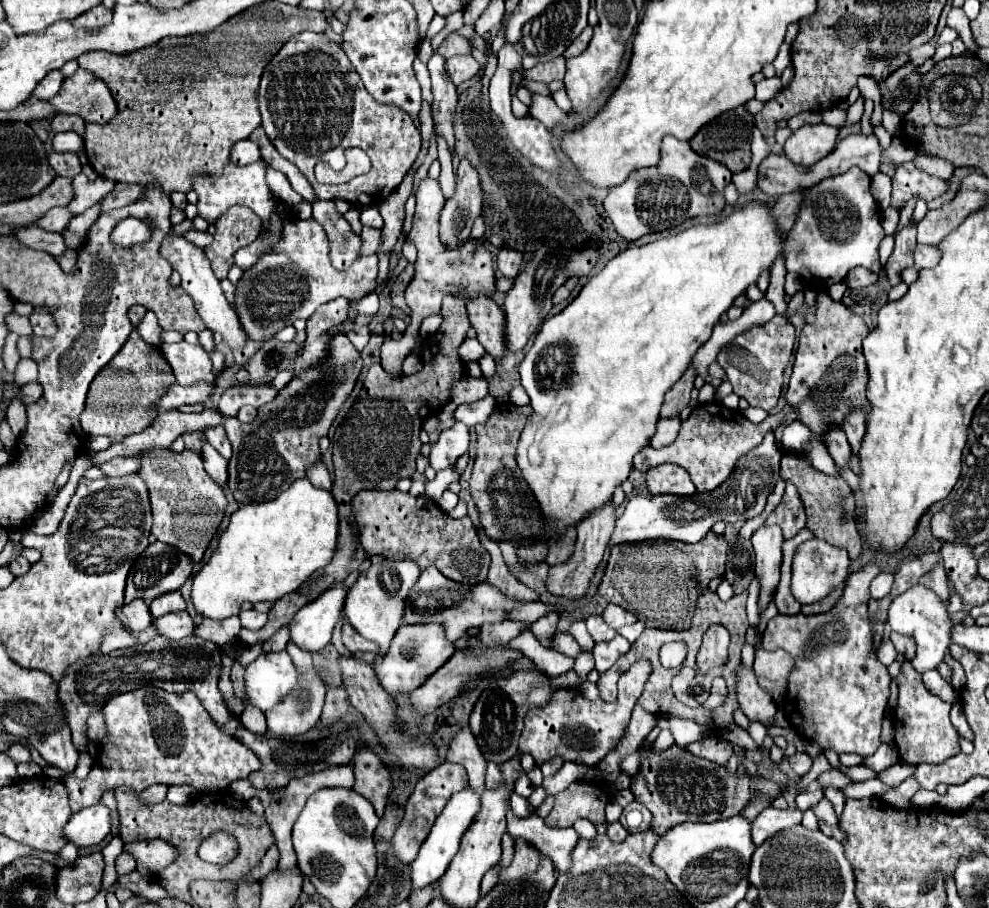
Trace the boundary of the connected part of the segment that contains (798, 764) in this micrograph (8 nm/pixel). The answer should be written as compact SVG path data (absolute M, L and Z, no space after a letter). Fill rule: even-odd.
M795 752L795 754L789 758L789 764L791 764L791 768L793 768L793 772L795 772L797 776L803 776L803 774L807 774L809 768L811 768L811 758L809 758L805 752Z

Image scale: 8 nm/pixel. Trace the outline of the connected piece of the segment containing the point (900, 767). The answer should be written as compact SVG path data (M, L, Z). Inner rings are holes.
M897 762L897 764L893 764L891 768L887 768L887 770L879 772L878 779L890 787L898 786L913 774L913 770L915 770L915 766L913 766L913 764Z

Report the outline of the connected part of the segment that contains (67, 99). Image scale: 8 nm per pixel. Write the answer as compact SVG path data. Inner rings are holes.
M83 68L65 78L61 90L49 102L57 114L81 116L85 124L103 126L119 112L109 86Z

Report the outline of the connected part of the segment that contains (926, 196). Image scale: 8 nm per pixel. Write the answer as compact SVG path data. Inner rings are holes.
M905 162L897 168L893 176L893 198L891 206L893 208L903 208L903 204L911 196L919 196L925 202L935 200L947 190L947 180L939 180L933 176L927 176L925 172L917 170L913 162Z

